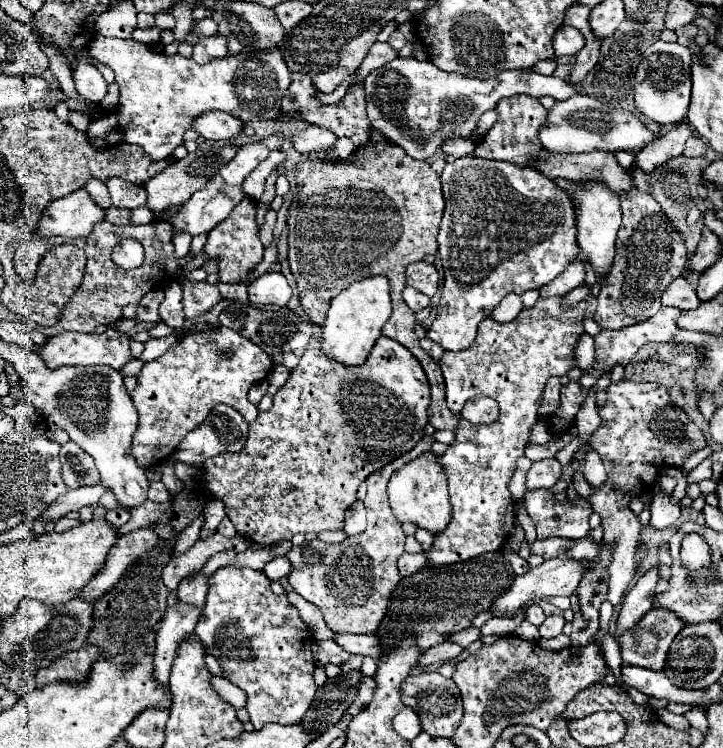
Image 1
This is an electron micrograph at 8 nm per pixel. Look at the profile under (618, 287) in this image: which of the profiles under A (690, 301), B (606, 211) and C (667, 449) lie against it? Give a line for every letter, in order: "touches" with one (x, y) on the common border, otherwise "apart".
A: touches (665, 288)
B: touches (616, 239)
C: apart

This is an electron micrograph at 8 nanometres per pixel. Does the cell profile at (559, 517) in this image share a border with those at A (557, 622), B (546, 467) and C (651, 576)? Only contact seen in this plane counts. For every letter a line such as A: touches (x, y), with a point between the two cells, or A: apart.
A: apart
B: touches (538, 488)
C: apart

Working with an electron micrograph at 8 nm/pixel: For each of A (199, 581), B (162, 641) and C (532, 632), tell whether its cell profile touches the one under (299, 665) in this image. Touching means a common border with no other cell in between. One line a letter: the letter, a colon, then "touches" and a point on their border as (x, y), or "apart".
A: touches (206, 593)
B: touches (198, 621)
C: apart

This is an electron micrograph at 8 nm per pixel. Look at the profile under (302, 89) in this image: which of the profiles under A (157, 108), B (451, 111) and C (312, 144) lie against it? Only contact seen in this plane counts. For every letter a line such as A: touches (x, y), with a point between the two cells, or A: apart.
A: touches (285, 90)
B: touches (365, 107)
C: touches (327, 129)

